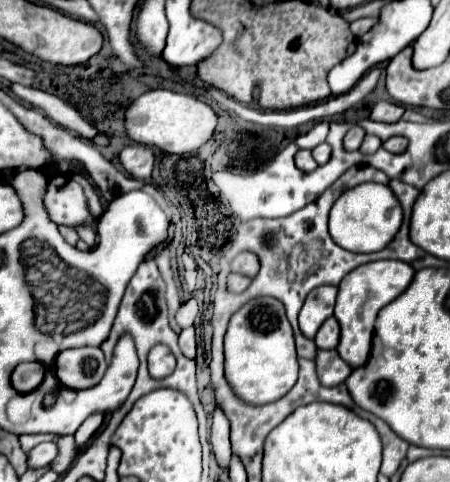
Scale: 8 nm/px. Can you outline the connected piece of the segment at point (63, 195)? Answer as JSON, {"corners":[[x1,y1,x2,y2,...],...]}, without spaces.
{"corners":[[55,174,45,186,45,210,57,226,87,226,97,230,99,218,89,212,83,186,69,176]]}

